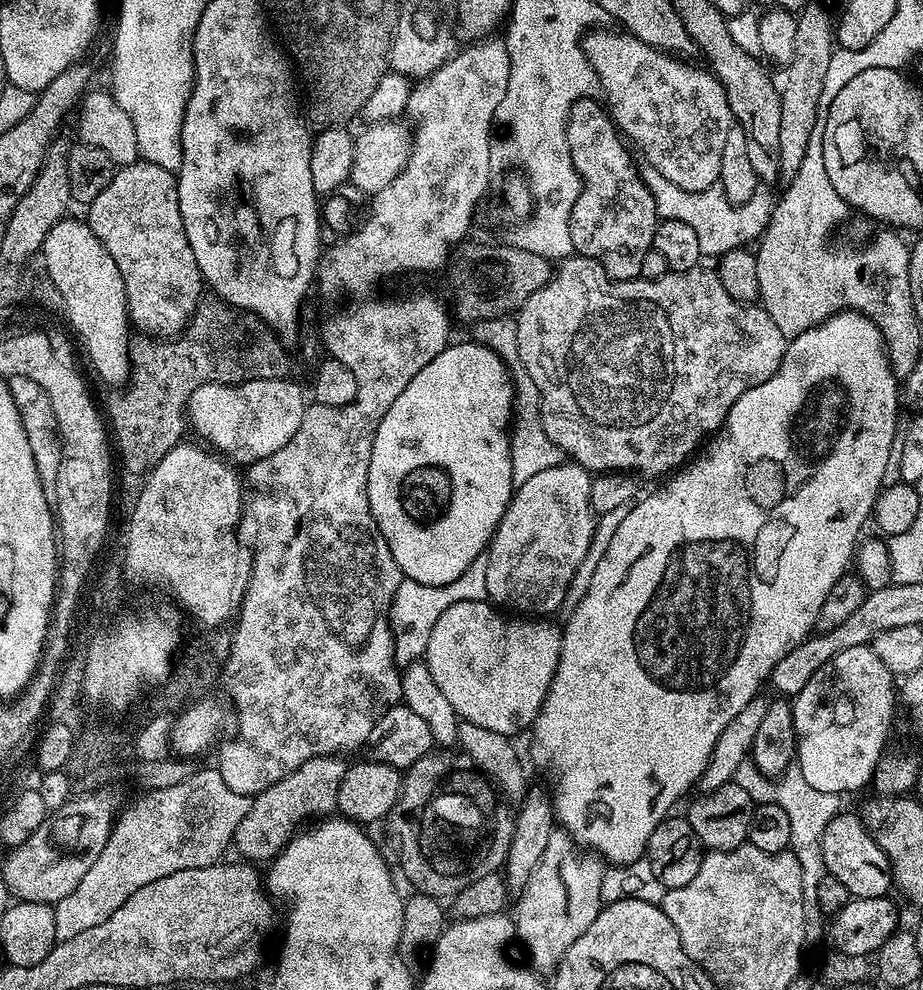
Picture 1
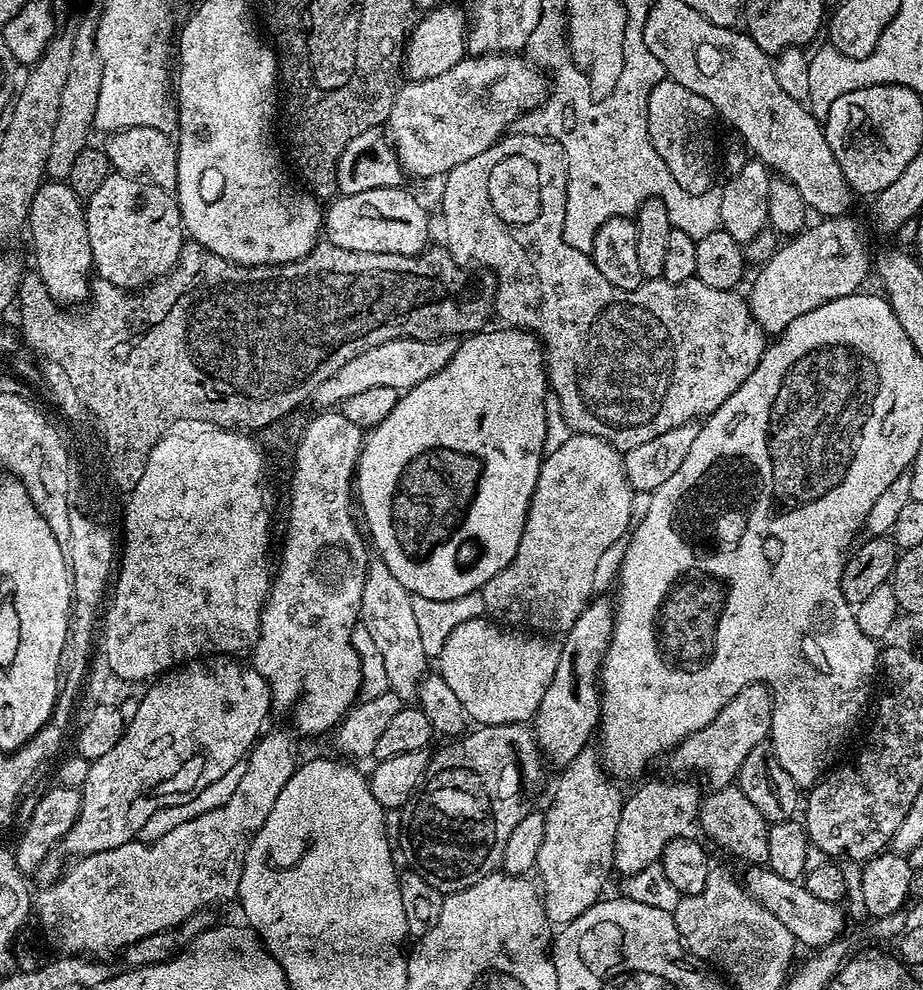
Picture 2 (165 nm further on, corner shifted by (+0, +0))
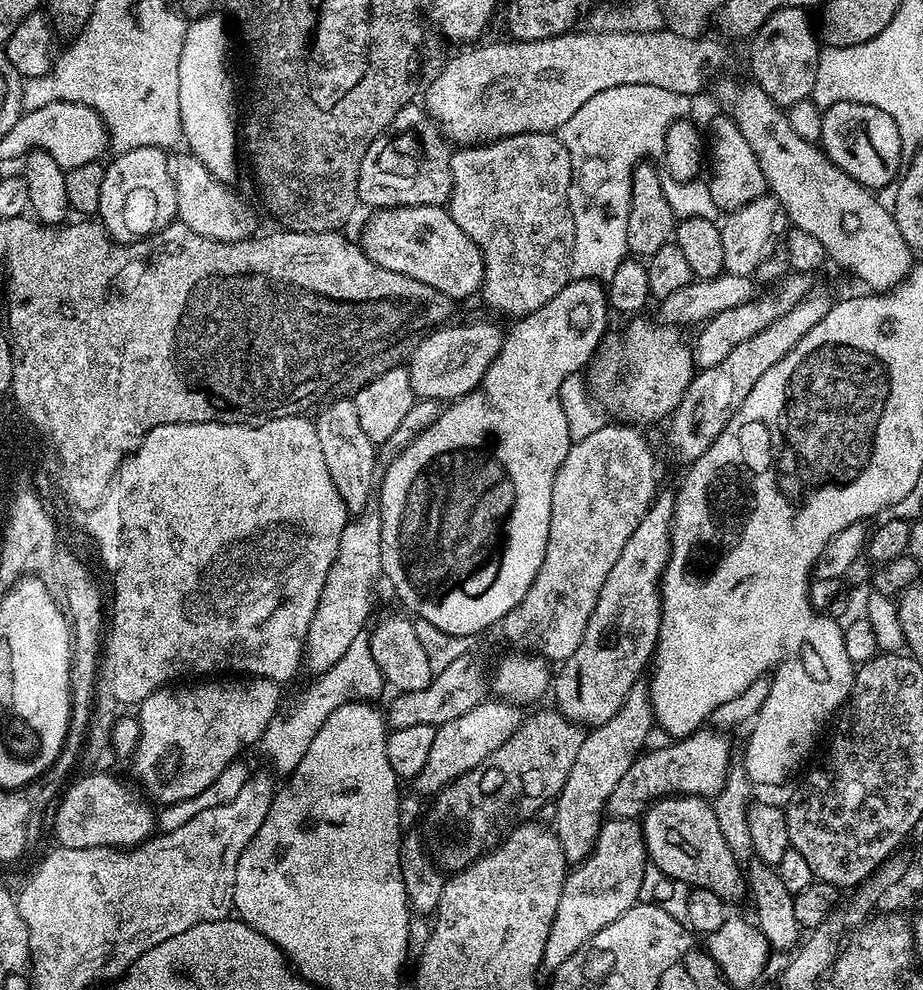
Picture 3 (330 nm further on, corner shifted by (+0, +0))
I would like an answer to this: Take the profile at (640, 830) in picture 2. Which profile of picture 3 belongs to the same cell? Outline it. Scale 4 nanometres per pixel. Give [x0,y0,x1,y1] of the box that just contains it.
[543,819,649,968]

